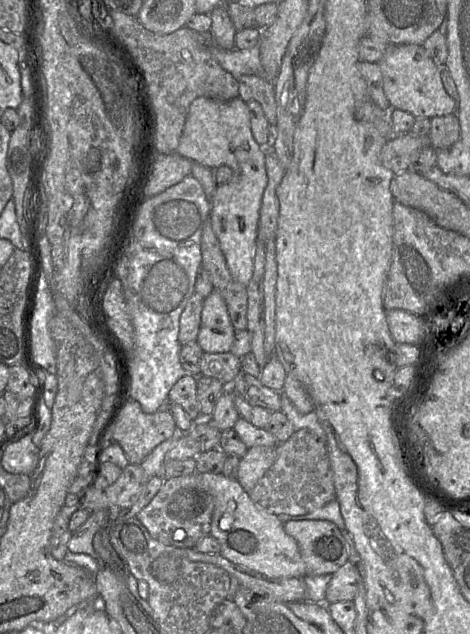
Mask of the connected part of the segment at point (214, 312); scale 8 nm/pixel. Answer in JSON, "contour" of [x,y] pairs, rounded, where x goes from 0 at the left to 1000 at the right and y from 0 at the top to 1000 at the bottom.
{"contour":[[[453,457],[432,476],[417,539],[440,557],[489,555],[500,524],[479,473]]]}

